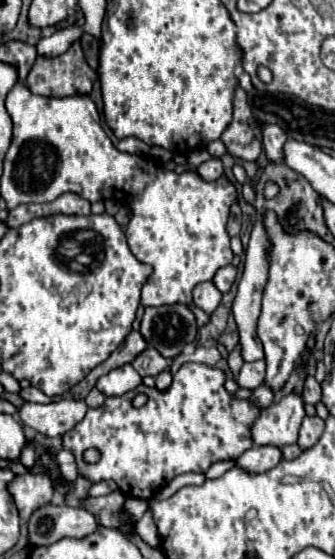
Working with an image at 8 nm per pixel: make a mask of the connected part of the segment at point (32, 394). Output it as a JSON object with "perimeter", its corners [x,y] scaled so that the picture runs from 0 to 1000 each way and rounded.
{"perimeter":[[[87,691],[63,698],[63,712],[75,712],[81,719],[116,719],[116,723],[146,723],[146,719],[176,719],[188,708],[140,708],[128,701],[116,701],[116,694]]]}

